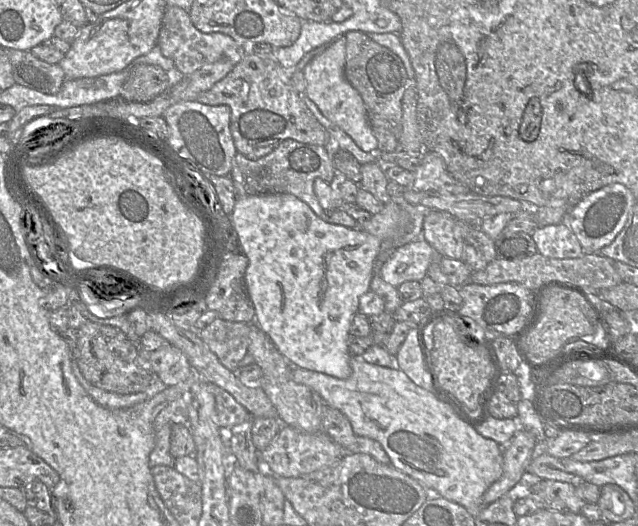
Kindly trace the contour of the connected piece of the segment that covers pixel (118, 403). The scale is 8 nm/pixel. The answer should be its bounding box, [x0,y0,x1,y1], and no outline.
[71,356,167,410]

